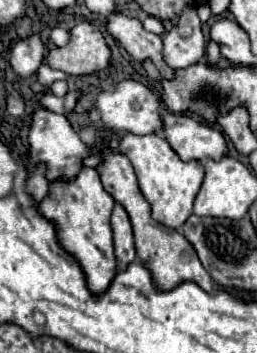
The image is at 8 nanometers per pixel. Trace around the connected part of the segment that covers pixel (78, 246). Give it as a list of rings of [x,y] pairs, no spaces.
[[[85,167],[73,183],[51,183],[47,197],[39,203],[39,213],[57,229],[57,241],[61,241],[61,247],[69,255],[77,257],[77,263],[85,273],[87,289],[93,295],[105,293],[117,275],[117,259],[109,225],[113,205],[115,201],[103,189],[99,173],[89,167]]]

